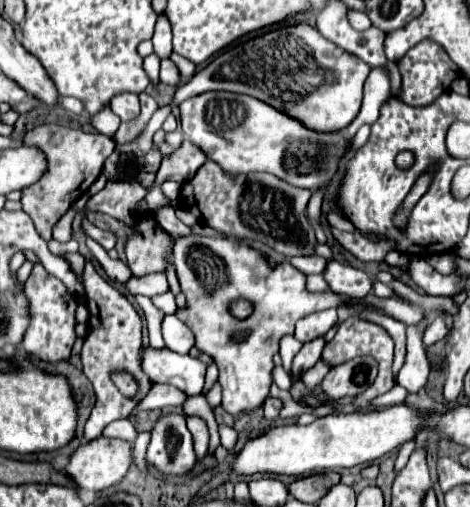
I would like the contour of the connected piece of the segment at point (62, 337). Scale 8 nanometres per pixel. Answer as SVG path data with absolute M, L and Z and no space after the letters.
M34 263L34 269L30 273L30 277L26 279L26 287L24 287L26 299L28 299L28 307L30 307L30 325L24 333L22 339L22 347L44 361L60 361L60 359L68 359L70 357L70 349L74 345L76 333L74 333L74 313L76 313L76 297L70 295L66 291L66 287L54 277L50 275L42 263Z

